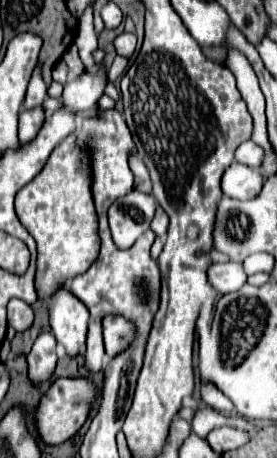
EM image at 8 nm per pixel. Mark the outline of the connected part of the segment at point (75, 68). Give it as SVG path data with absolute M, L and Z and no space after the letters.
M70 46L68 50L66 50L66 54L62 56L62 60L68 64L68 68L70 68L70 78L78 78L80 74L82 74L82 60L80 60L80 56L78 56L78 50L76 50L76 46Z

